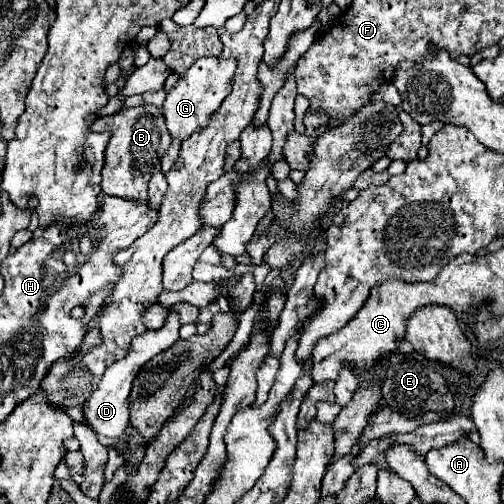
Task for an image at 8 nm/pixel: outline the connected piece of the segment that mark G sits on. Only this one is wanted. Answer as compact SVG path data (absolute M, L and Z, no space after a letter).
M201 57L179 77L175 87L167 93L165 103L161 107L161 111L165 115L165 121L167 121L167 129L171 131L173 137L187 139L195 131L199 131L201 127L207 125L209 117L219 109L221 101L229 95L229 89L231 89L229 85L231 85L235 69L237 69L235 59Z

